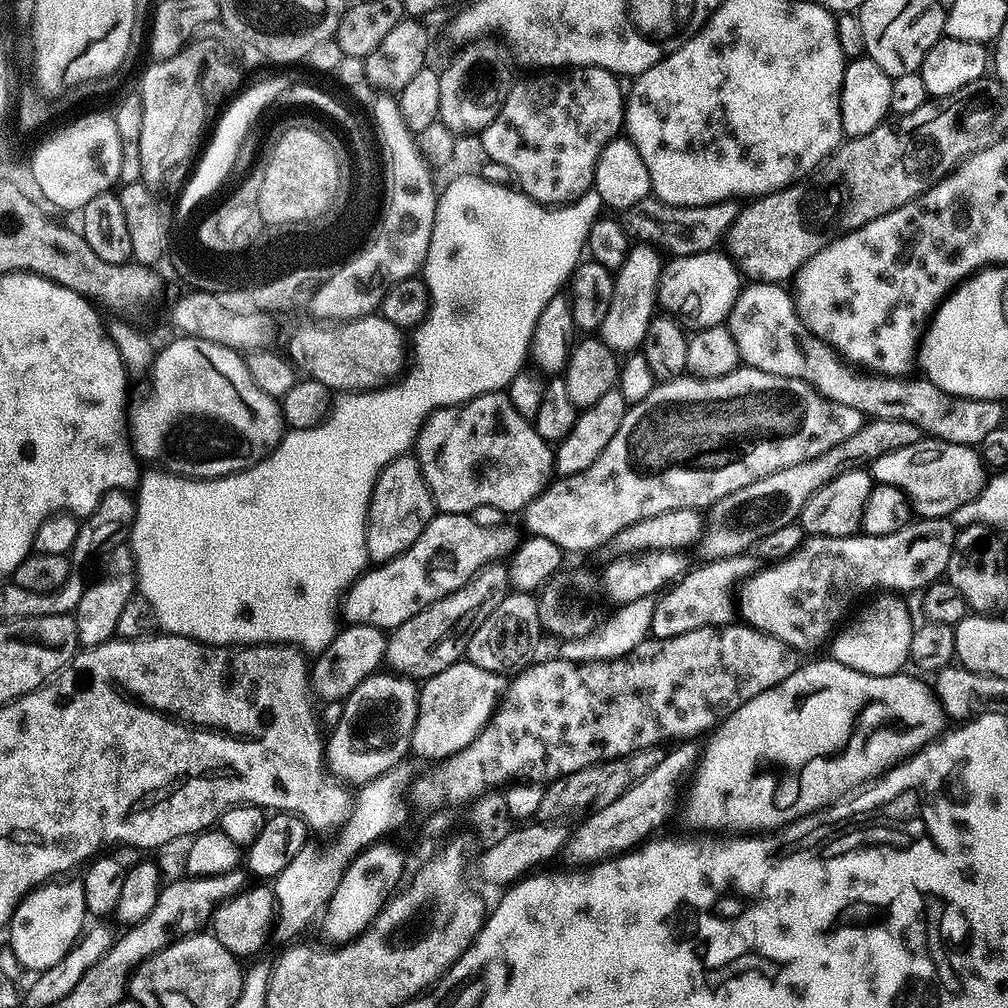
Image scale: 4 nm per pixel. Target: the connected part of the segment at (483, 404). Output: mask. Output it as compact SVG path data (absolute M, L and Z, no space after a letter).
M507 391L487 392L481 396L475 396L473 400L468 401L464 405L452 405L449 408L437 408L424 421L423 427L416 438L414 445L414 454L419 462L420 469L423 472L423 478L432 494L433 505L435 509L441 513L462 513L464 515L473 513L472 500L484 500L483 509L492 509L496 512L516 512L523 513L524 509L532 500L538 498L545 489L552 483L554 479L554 452L550 447L549 441L544 440L541 436L537 436L533 432L533 421L527 420L524 428L516 428L516 424L484 424L484 420L480 420L480 416L472 416L472 408L514 408L514 402L510 402Z

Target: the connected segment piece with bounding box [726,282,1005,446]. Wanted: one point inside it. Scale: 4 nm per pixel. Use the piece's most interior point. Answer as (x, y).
(770, 336)

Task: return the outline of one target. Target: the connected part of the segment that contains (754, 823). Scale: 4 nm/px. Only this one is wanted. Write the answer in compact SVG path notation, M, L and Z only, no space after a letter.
M831 658L816 660L813 664L801 663L800 667L794 670L794 674L790 674L790 678L786 678L778 686L750 698L750 702L743 704L736 713L715 729L714 735L711 737L713 740L699 753L698 763L695 765L694 775L691 777L693 780L692 785L688 788L688 801L684 804L685 822L690 827L704 832L700 834L772 834L804 819L805 816L823 813L825 811L823 808L830 807L835 800L842 799L847 792L854 791L859 784L867 785L896 765L911 759L917 752L921 752L929 744L940 739L945 731L946 713L936 692L929 685L927 688L919 680L919 678L921 679L919 675L916 675L917 677L904 675L871 676L862 674L850 666L842 666L837 660Z

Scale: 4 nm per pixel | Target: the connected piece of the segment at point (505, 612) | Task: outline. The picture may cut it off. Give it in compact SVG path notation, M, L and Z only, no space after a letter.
M509 591L502 602L474 630L472 641L468 643L467 659L474 666L482 666L482 670L515 674L524 671L537 659L536 647L540 644L542 627L540 624L540 602L533 593Z

